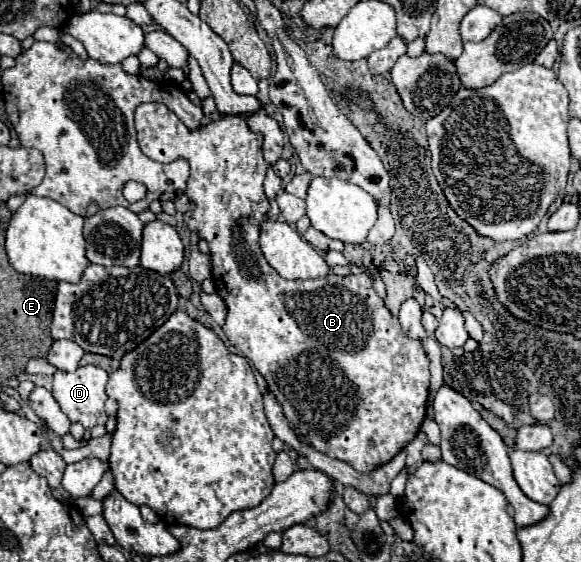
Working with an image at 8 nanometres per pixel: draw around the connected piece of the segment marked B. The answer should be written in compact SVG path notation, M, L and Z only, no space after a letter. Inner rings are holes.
M144 103L136 109L136 131L138 131L138 143L140 149L146 157L158 161L158 163L170 163L178 157L184 157L190 163L190 179L188 179L188 187L186 187L186 195L190 197L190 201L194 203L194 211L192 217L188 221L188 229L200 233L202 239L208 241L210 245L210 257L212 257L212 279L214 285L220 293L220 297L226 301L228 307L228 317L224 323L224 333L230 341L232 347L236 347L248 361L252 367L258 369L258 373L266 379L268 389L276 395L278 403L284 409L284 415L292 427L292 431L302 439L302 443L306 443L308 447L314 447L320 453L326 453L334 459L340 459L348 465L352 465L356 471L372 471L384 463L388 463L396 453L400 453L418 433L420 425L424 423L426 417L426 399L428 399L428 387L430 387L430 361L422 349L422 343L418 339L410 339L406 335L402 335L400 323L398 319L384 307L384 301L376 295L376 291L372 289L372 279L366 273L360 275L348 275L348 277L338 277L334 273L330 273L328 277L320 277L320 279L306 279L306 281L288 281L284 277L278 275L276 269L272 269L268 265L268 261L264 259L262 251L260 251L260 225L268 219L268 211L270 211L270 201L264 195L262 183L264 183L264 175L266 169L270 167L264 157L262 157L262 135L254 133L248 129L246 121L238 115L226 115L218 121L208 123L206 127L200 127L196 131L188 131L184 127L184 123L166 107L160 103Z

